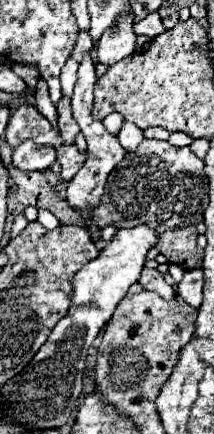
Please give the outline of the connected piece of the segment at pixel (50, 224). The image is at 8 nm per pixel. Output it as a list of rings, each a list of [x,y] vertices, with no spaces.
[[[39,209],[38,210],[38,217],[37,221],[43,225],[47,230],[53,230],[60,226],[61,223],[58,221],[58,219],[46,209]]]

